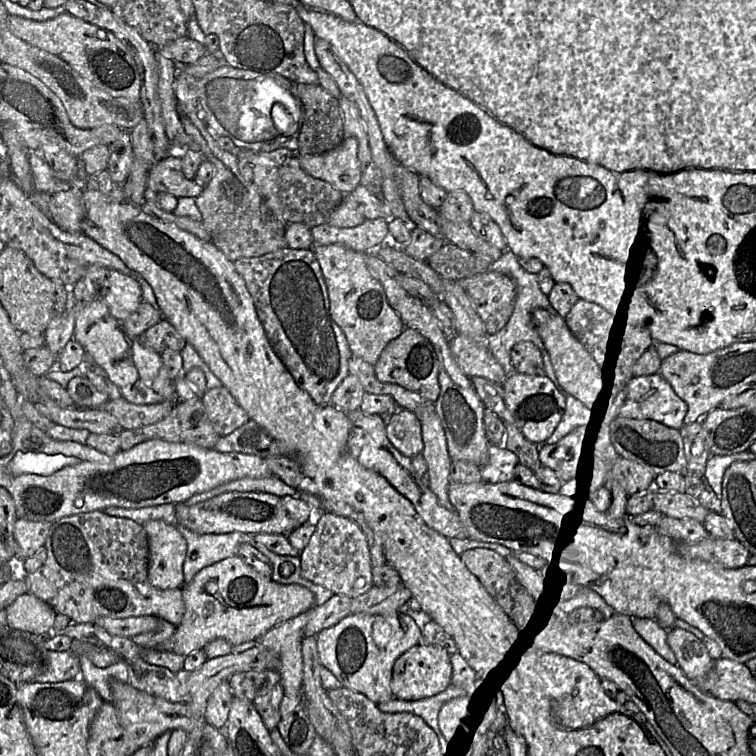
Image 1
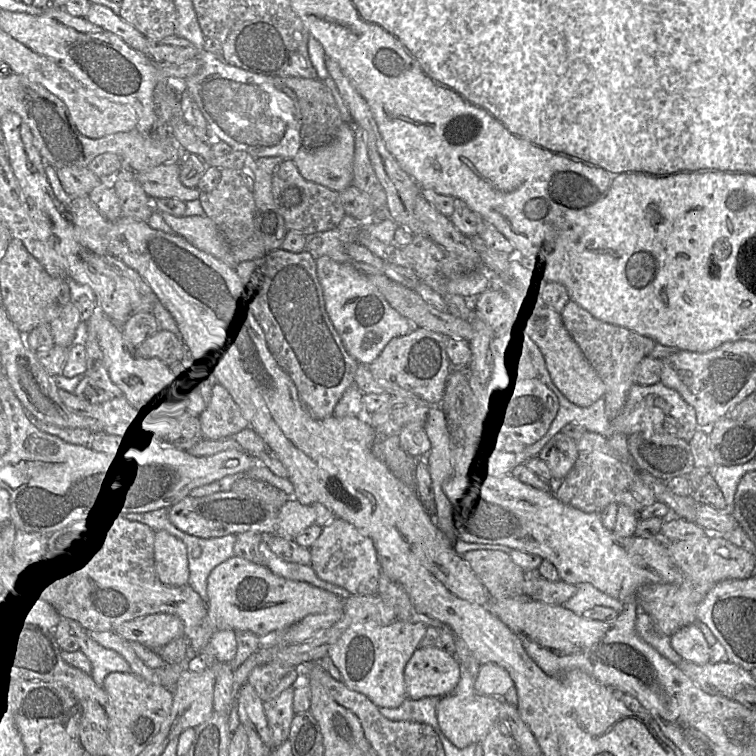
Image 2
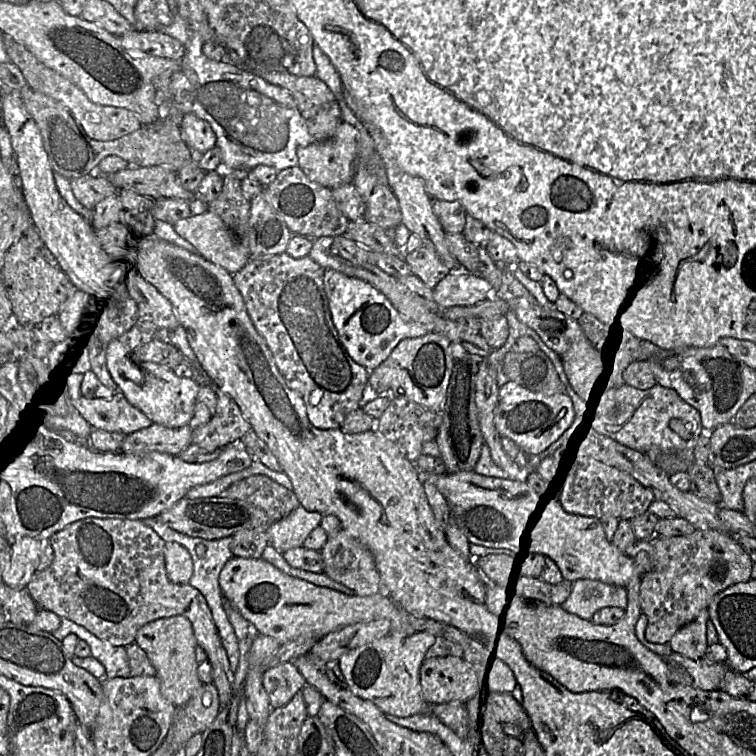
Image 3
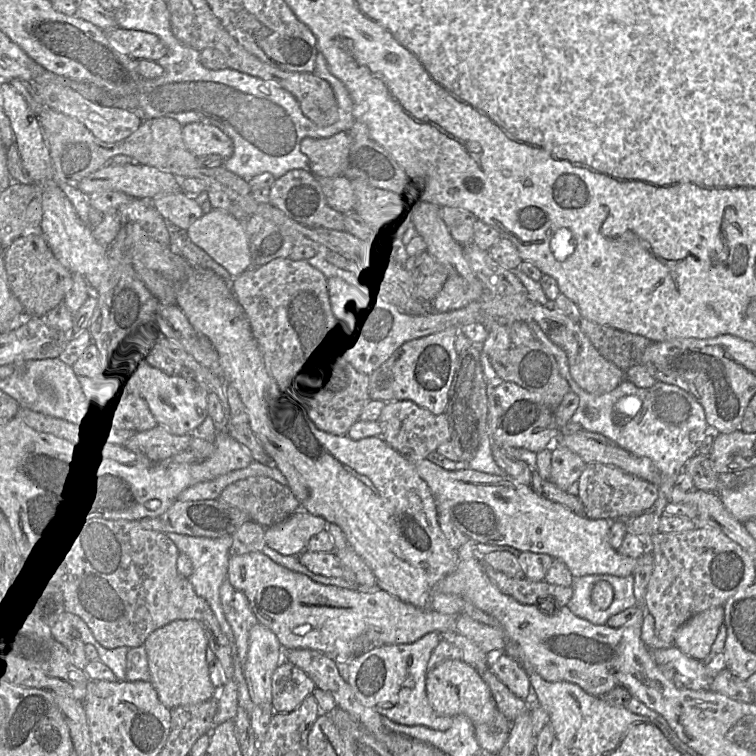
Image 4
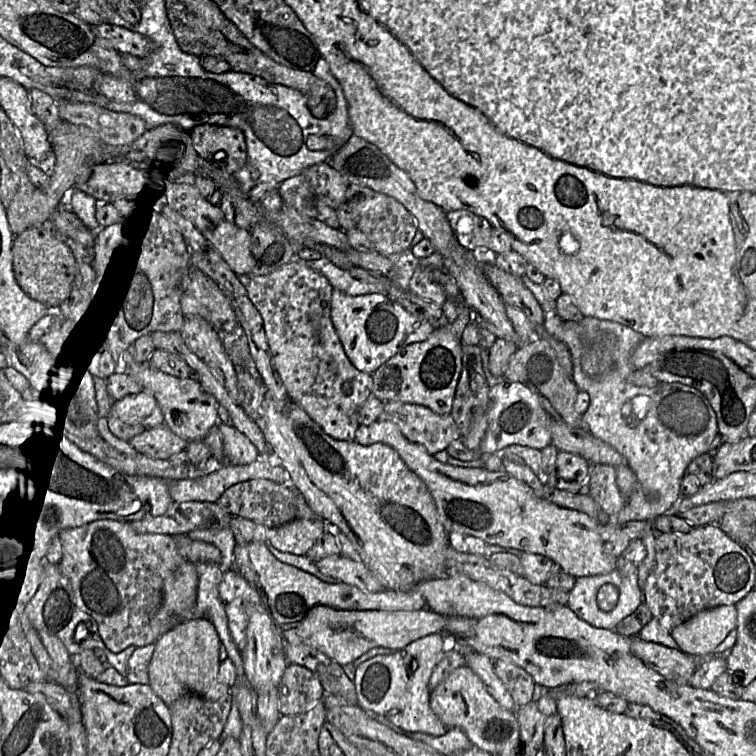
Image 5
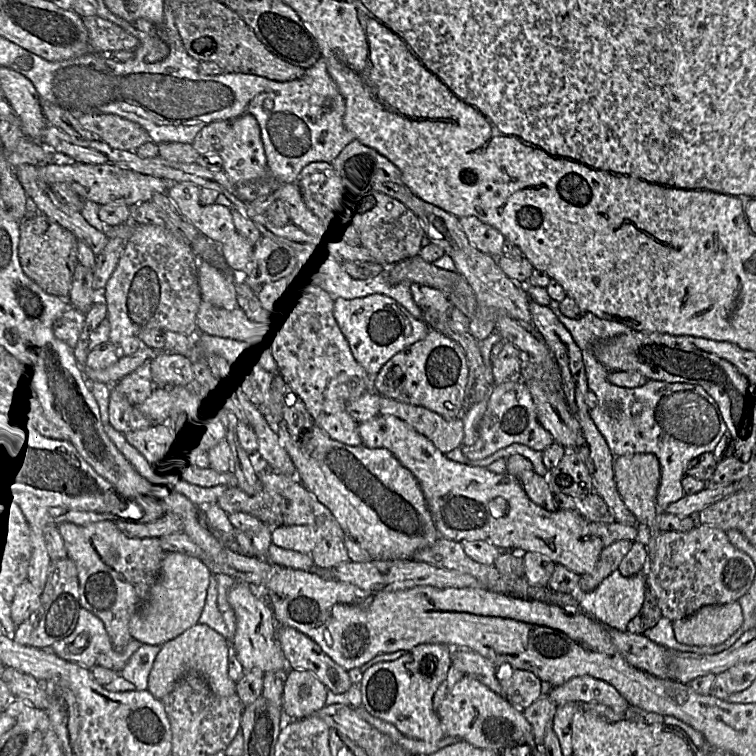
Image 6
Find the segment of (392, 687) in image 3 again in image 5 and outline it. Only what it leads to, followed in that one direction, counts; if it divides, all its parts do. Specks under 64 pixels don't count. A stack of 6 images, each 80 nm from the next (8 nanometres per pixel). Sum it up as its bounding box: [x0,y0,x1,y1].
[355,633,449,736]

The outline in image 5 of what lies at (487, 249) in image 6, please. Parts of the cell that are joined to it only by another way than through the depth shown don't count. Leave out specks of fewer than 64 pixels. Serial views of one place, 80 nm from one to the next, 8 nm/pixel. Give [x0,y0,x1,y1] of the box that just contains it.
[446,210,492,253]

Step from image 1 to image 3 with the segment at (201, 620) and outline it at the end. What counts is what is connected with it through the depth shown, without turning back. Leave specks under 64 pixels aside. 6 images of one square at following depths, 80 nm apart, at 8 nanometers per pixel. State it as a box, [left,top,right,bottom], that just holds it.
[219,557,415,644]

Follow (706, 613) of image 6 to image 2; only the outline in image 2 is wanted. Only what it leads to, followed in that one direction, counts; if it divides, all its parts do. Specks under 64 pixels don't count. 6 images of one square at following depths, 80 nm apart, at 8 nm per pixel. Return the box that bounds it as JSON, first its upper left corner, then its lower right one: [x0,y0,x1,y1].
[669,623,710,665]

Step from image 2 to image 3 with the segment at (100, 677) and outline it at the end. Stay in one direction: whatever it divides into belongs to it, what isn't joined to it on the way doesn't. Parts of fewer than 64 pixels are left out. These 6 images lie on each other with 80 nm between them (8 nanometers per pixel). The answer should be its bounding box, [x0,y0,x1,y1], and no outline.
[52,618,131,678]

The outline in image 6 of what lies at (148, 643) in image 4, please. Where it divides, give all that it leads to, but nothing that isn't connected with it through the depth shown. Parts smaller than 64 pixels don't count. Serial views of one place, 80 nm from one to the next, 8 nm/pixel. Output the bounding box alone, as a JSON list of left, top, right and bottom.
[148,622,236,700]

